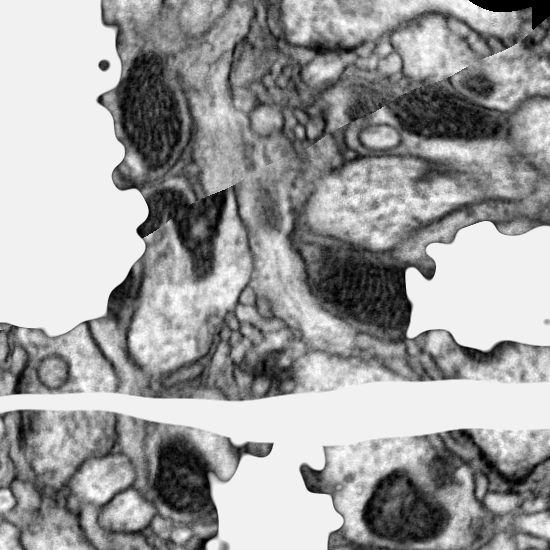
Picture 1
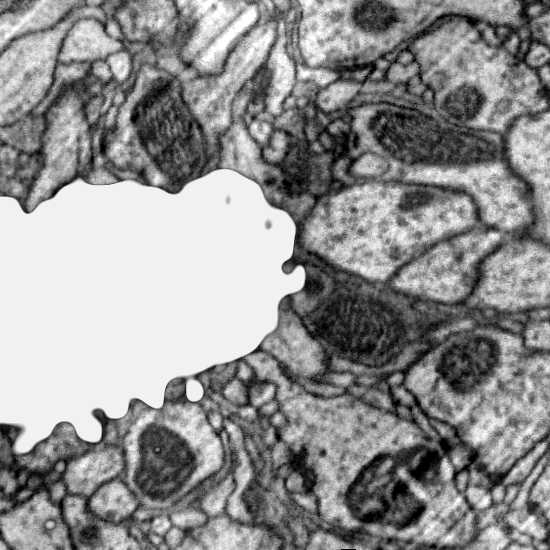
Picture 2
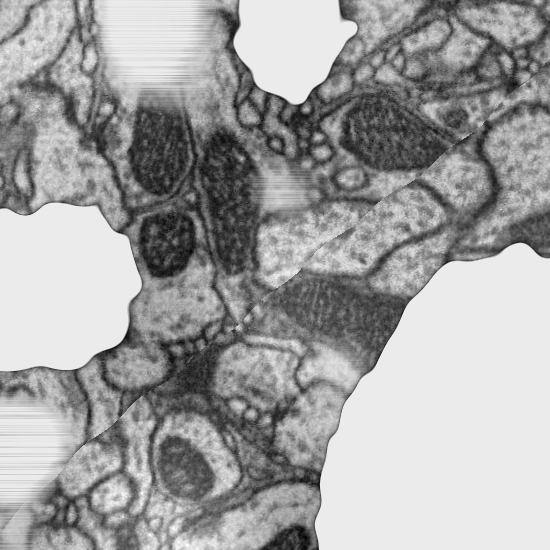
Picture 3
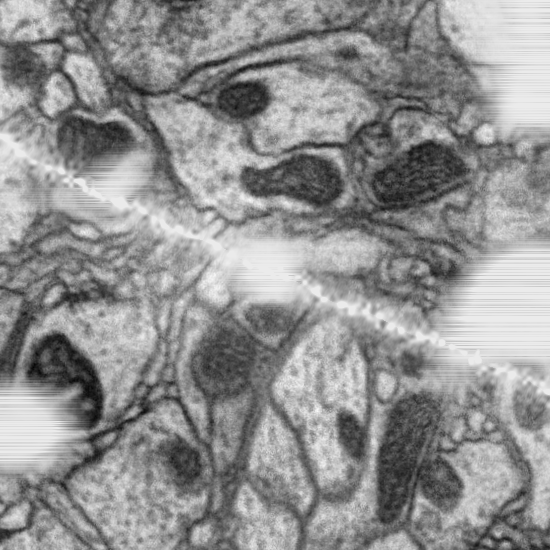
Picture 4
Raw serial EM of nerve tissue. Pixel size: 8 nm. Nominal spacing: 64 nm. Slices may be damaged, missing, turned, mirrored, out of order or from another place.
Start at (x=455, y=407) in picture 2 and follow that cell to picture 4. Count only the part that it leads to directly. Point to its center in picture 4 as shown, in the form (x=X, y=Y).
(x=141, y=494)

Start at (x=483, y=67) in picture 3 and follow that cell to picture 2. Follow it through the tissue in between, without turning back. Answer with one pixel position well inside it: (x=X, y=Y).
(x=488, y=33)

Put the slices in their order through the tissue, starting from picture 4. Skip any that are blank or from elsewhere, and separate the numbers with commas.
4, 2, 1, 3

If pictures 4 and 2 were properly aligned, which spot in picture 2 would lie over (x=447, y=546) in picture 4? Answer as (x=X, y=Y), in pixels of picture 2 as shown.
(x=529, y=91)

